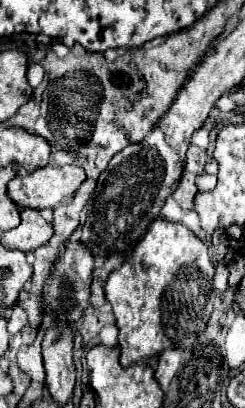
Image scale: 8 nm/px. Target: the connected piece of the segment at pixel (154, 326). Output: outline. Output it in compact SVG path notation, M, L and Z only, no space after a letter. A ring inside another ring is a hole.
M156 218L144 238L132 248L128 260L118 266L106 280L106 300L112 304L112 312L116 316L118 326L118 346L122 350L120 364L128 366L142 358L156 356L166 348L190 348L192 340L196 340L212 314L212 278L214 266L208 256L208 246L200 242L184 224L172 224L162 218Z

